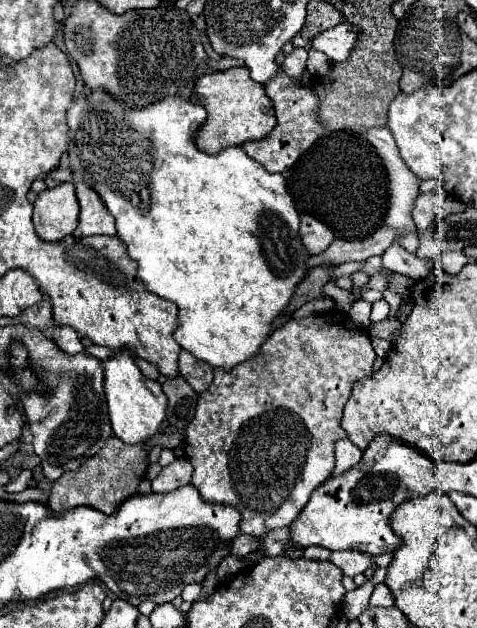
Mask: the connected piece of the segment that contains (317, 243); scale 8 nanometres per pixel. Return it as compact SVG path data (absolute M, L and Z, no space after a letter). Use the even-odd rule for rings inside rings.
M302 215L300 235L302 235L302 241L304 241L306 249L312 255L324 253L328 249L328 245L334 241L334 233L324 223L320 223L318 219L314 219L310 215Z

